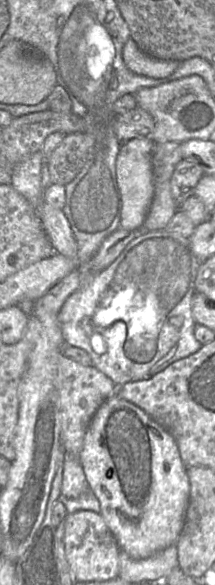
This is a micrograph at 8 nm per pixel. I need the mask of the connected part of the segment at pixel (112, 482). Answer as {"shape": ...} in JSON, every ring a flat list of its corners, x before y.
{"shape":[[116,394,107,399,87,428,79,461,121,551,139,560,176,545,189,502,189,479,175,439,143,409]]}

